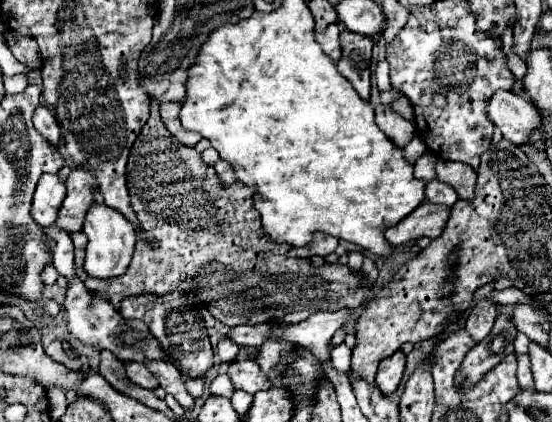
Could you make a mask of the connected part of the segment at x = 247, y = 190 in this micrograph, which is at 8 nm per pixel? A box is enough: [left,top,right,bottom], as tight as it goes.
[86,103,370,325]

